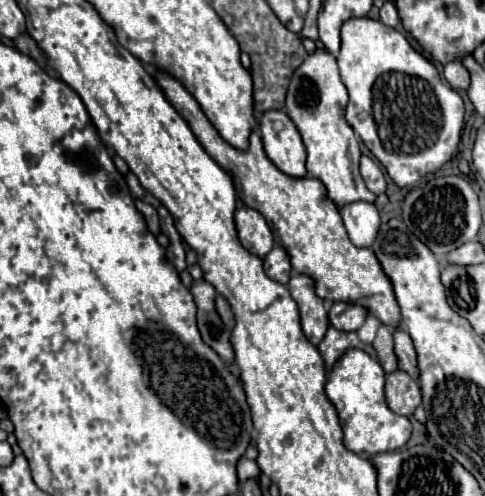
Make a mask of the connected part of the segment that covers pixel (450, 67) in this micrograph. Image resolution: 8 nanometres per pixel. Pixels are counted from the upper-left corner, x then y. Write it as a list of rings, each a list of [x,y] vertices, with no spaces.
[[[453,60],[449,64],[445,64],[445,78],[451,84],[451,88],[455,90],[467,90],[469,88],[469,72],[465,70],[465,66],[459,60]]]

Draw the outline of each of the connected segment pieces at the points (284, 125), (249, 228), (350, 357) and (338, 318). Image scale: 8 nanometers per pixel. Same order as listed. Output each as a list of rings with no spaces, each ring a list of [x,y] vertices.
[[[283,110],[265,112],[259,120],[259,130],[269,160],[287,176],[305,178],[307,152],[291,118]]]
[[[247,206],[239,208],[235,212],[235,226],[237,226],[237,232],[239,232],[241,244],[251,254],[265,258],[267,252],[273,248],[273,244],[275,244],[273,232],[271,232],[269,224],[265,222],[265,218],[257,210],[247,208]]]
[[[357,348],[347,350],[327,372],[325,394],[337,408],[339,420],[343,424],[343,444],[347,450],[355,454],[373,456],[379,452],[391,452],[405,446],[405,442],[411,436],[413,428],[409,418],[399,416],[387,408],[383,384],[385,384],[385,372],[381,364],[365,350]]]
[[[335,302],[329,310],[329,322],[333,328],[341,332],[355,332],[363,326],[367,318],[365,308],[355,306],[355,304],[345,304],[345,302]]]

